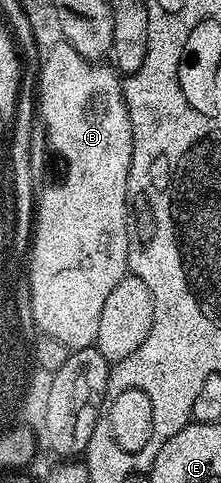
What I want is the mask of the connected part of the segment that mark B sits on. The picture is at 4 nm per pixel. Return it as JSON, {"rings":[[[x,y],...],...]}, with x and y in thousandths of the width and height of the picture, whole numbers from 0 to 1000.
{"rings":[[[262,87],[262,93],[226,110],[204,110],[199,122],[186,126],[186,147],[167,161],[163,232],[181,242],[186,255],[199,259],[199,280],[222,304],[240,313],[249,306],[281,321],[285,335],[299,337],[299,375],[267,385],[262,400],[249,406],[176,404],[163,414],[163,453],[149,458],[145,470],[145,511],[127,522],[127,532],[136,530],[127,582],[136,592],[140,650],[149,654],[145,671],[176,689],[181,685],[195,687],[195,698],[271,708],[312,725],[398,720],[430,710],[439,671],[452,667],[471,625],[484,623],[489,609],[502,609],[529,588],[579,569],[570,545],[579,542],[588,468],[579,462],[570,387],[579,385],[579,360],[588,358],[588,337],[597,335],[606,288],[597,286],[588,238],[570,226],[570,205],[552,193],[552,178],[557,168],[511,139],[484,137],[462,128],[389,124],[362,112],[344,112],[344,104],[321,91],[294,87]]]}

